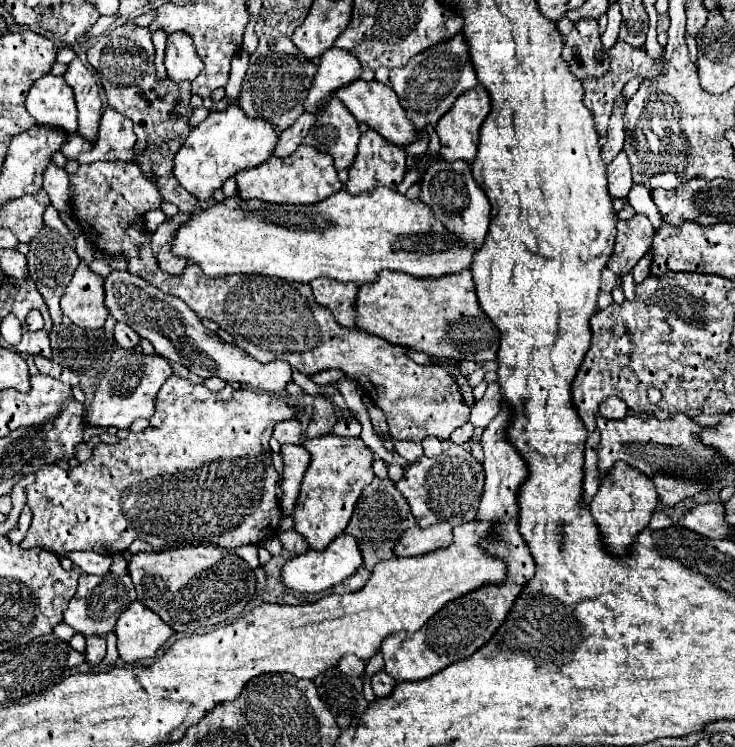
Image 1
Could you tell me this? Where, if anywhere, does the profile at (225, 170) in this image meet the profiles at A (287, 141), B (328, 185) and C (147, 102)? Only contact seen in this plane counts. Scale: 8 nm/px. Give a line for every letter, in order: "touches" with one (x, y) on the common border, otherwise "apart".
A: touches (276, 144)
B: touches (253, 166)
C: touches (173, 170)

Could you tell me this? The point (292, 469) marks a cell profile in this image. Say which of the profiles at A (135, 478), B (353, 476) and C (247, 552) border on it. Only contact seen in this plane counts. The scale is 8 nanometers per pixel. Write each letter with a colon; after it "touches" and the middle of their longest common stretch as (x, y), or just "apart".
A: touches (280, 507)
B: touches (303, 477)
C: apart

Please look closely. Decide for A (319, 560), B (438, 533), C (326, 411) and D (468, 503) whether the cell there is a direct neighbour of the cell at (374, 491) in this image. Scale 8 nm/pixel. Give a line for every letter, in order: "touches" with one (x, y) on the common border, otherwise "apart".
A: touches (357, 545)
B: touches (400, 538)
C: apart
D: touches (407, 502)

